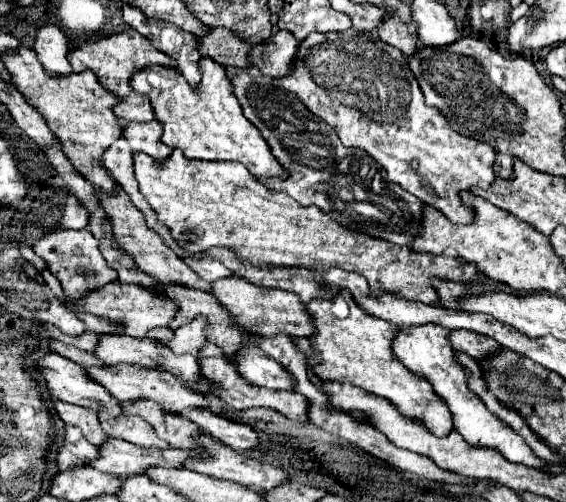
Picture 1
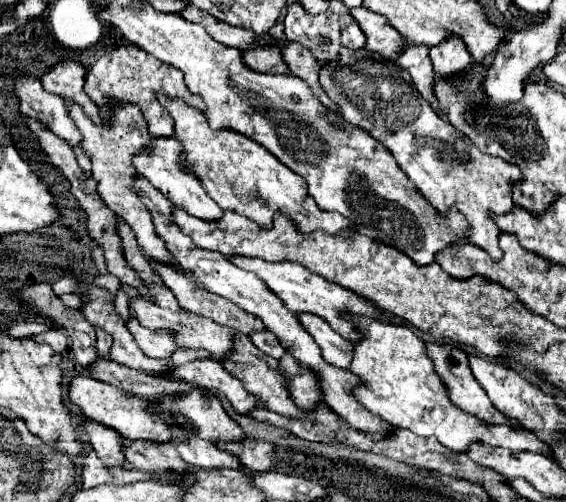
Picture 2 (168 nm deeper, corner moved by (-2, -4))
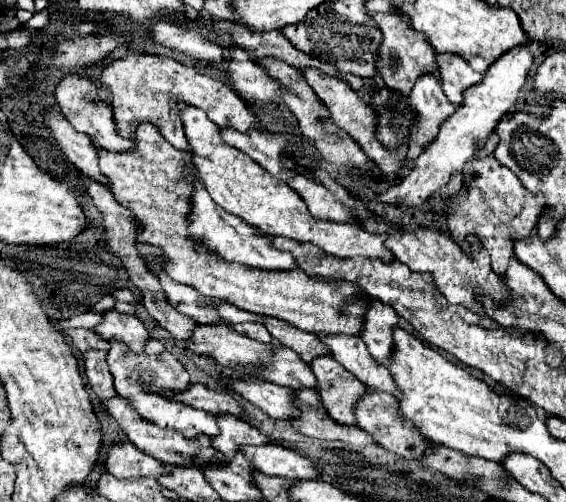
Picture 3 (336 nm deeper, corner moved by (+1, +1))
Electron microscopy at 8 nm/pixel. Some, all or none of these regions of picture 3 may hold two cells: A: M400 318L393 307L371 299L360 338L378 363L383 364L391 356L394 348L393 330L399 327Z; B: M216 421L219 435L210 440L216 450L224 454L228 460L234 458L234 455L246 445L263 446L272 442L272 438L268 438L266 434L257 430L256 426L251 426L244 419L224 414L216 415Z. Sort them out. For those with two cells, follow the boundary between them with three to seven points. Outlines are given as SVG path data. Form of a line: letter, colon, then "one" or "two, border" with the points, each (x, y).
A: one
B: one

